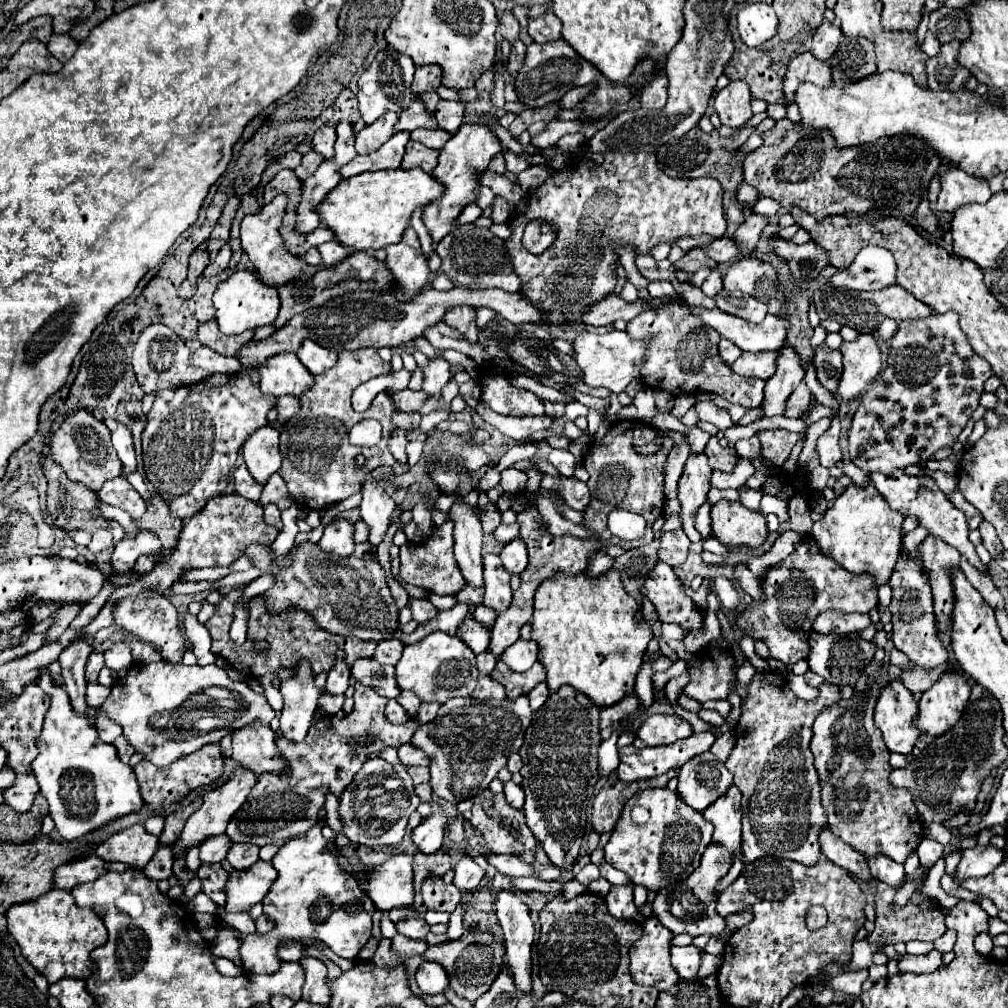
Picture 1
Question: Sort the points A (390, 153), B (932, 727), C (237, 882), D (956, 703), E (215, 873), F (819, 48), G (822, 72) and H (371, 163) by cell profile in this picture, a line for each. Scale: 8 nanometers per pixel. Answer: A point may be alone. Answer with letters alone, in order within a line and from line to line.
A H
B D
C
E
F
G

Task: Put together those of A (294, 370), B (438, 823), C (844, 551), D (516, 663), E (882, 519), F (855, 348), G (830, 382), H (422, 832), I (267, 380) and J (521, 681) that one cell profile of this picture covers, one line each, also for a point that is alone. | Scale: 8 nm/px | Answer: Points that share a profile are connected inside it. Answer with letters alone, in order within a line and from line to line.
A I
B H
C E
D
F
G
J

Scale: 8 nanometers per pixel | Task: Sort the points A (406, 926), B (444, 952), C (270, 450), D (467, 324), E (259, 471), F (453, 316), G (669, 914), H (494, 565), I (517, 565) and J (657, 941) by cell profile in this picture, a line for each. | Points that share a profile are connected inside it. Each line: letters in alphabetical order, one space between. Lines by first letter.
A
B
C E
D F
G
H
I
J

